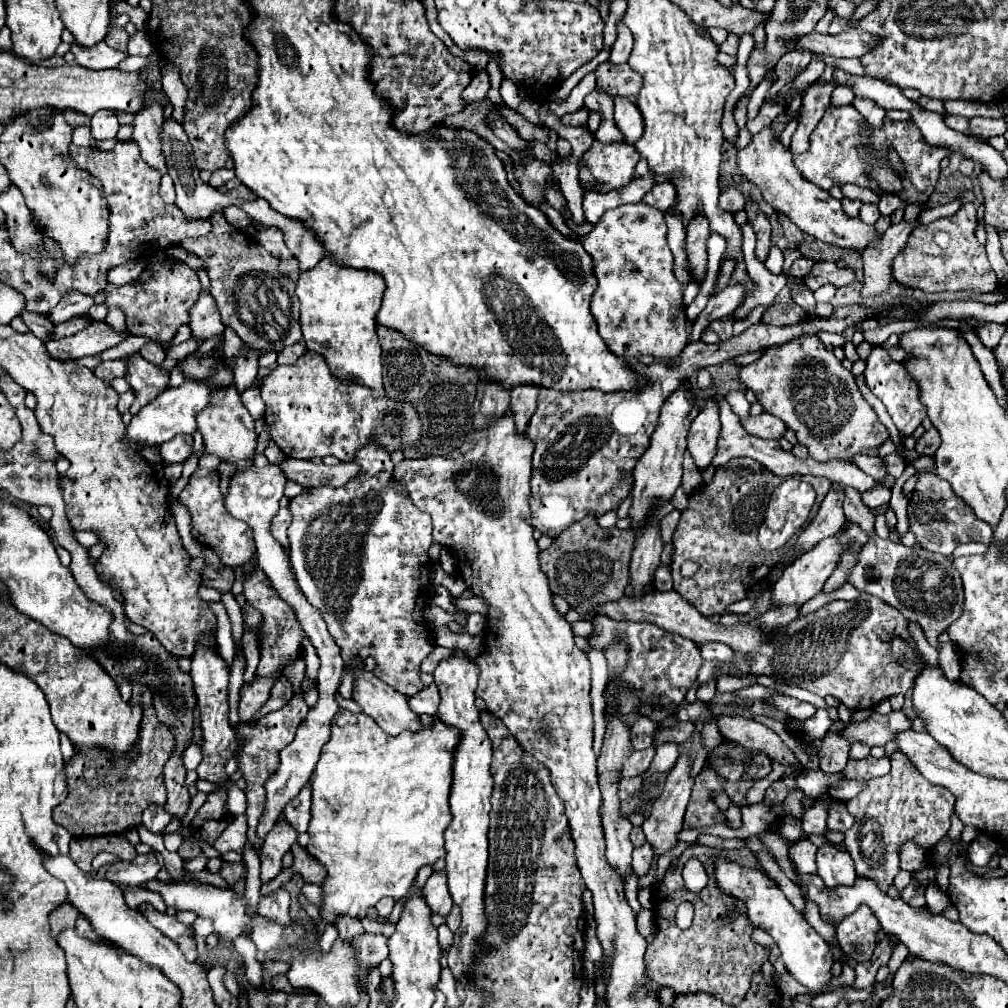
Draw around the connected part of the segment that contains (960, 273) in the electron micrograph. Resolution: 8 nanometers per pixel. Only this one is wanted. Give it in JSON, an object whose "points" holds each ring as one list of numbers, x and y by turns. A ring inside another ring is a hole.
{"points":[[967,202,947,218,939,218,927,226,917,226,911,232,907,248,893,262,893,276,909,288,919,288,925,292,995,292,997,276,987,260,985,246,977,240,977,208]]}

